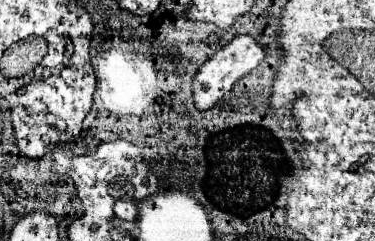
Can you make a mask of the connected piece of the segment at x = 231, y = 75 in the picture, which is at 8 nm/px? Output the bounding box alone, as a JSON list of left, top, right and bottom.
[192,36,264,112]

